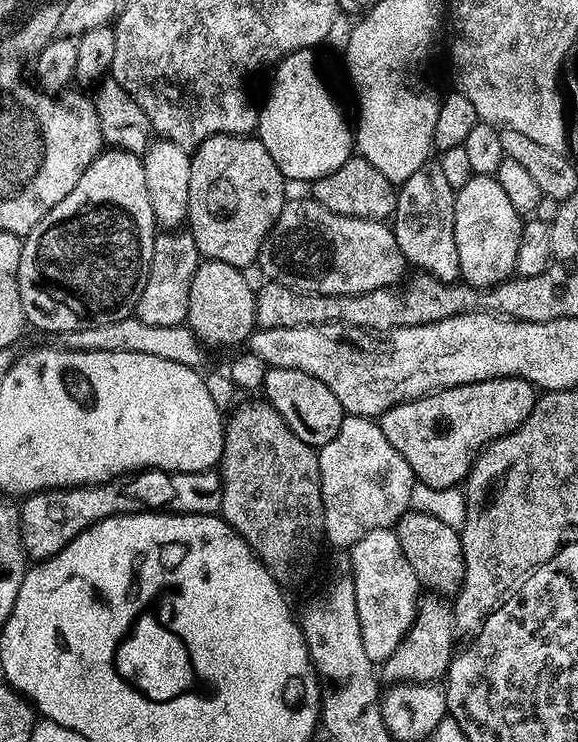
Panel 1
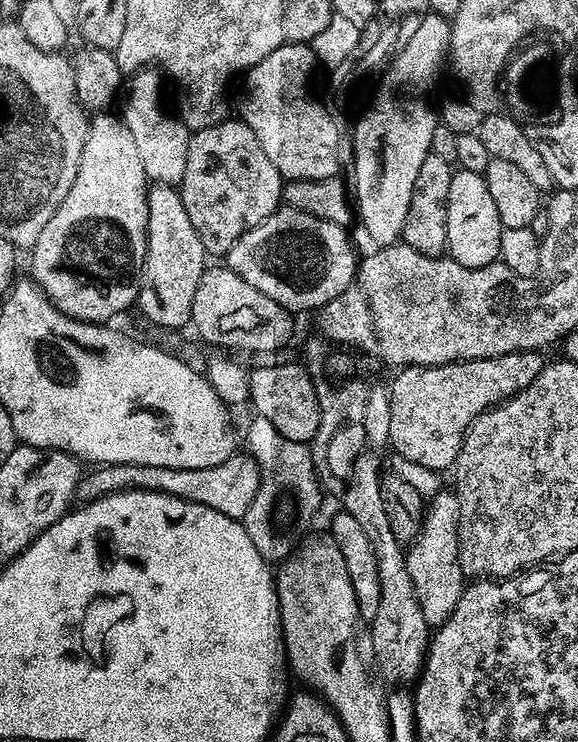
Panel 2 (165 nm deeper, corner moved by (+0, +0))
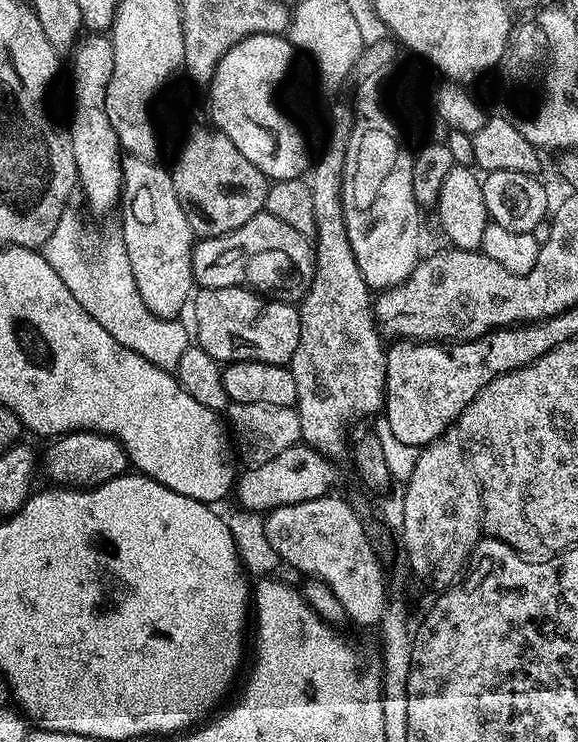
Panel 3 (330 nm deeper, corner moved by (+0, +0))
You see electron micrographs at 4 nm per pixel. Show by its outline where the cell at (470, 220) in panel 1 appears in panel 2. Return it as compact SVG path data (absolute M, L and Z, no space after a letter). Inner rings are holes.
M464 168L453 171L446 206L447 255L467 268L481 268L497 263L503 229L494 198L490 194L490 186L486 186L483 175Z

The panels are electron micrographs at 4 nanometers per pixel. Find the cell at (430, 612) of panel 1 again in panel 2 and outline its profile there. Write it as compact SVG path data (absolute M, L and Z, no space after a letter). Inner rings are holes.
M441 490L427 501L420 533L406 548L406 570L410 570L410 582L414 582L418 606L422 606L422 618L426 618L430 626L439 626L448 621L466 587L466 577L460 565L459 525L460 503L455 491Z

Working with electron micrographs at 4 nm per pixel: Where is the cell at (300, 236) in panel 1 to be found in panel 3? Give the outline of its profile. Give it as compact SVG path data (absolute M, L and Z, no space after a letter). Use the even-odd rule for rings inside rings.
M267 210L259 212L246 226L233 232L212 234L192 250L192 275L200 288L247 286L288 302L303 301L316 273L316 249L294 226L286 226Z

